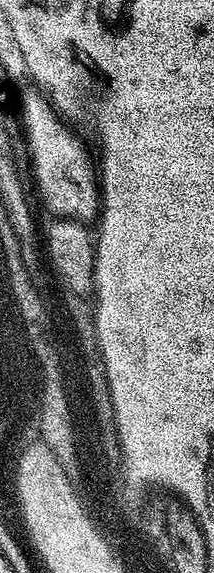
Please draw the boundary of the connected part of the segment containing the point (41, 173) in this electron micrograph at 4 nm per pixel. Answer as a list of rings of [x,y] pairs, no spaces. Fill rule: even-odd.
[[[33,94],[23,97],[20,118],[26,127],[24,136],[29,148],[29,166],[32,168],[37,194],[40,199],[42,194],[51,216],[79,221],[93,220],[100,211],[100,179],[96,174],[91,148],[89,151],[82,144],[81,137],[70,131],[74,130],[71,124],[55,111],[47,96]]]

